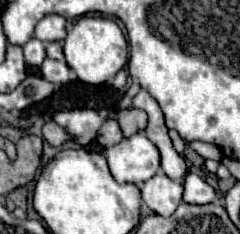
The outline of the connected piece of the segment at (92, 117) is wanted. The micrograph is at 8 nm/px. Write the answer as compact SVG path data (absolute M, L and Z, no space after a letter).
M92 109L60 111L54 115L54 121L58 125L62 125L74 137L74 141L80 145L90 143L102 125L102 117Z

